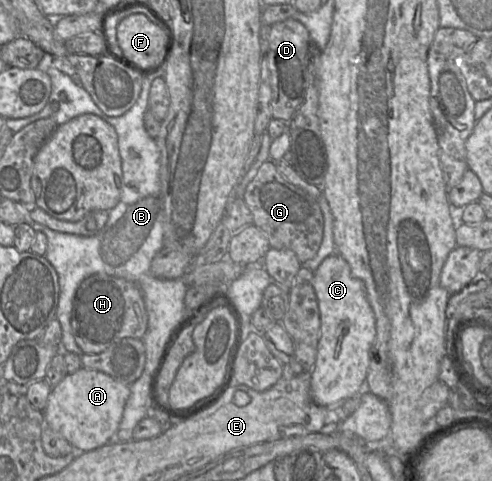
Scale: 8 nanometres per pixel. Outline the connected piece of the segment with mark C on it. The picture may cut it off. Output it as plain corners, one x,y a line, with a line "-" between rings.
337,252
326,257
313,273
320,335
315,364
309,373
310,396
320,406
349,399
366,388
370,349
376,337
376,319
364,283
351,274
348,262

